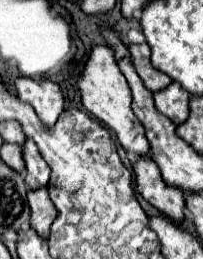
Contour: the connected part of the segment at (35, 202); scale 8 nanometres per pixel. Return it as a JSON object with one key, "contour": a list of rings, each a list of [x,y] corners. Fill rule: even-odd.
{"contour":[[[45,187],[29,191],[27,201],[31,207],[31,227],[37,231],[39,237],[47,239],[49,237],[49,227],[53,219],[57,217],[57,209],[49,199],[49,193]]]}

